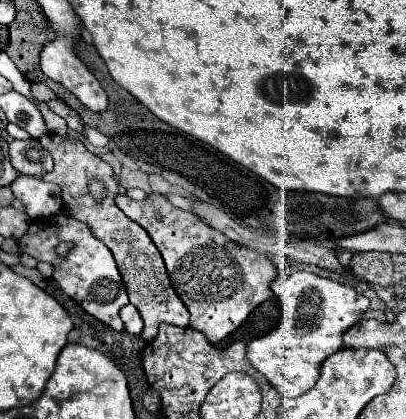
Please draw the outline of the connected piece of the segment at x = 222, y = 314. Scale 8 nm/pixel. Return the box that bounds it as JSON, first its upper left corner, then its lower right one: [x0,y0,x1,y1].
[115,194,279,344]

